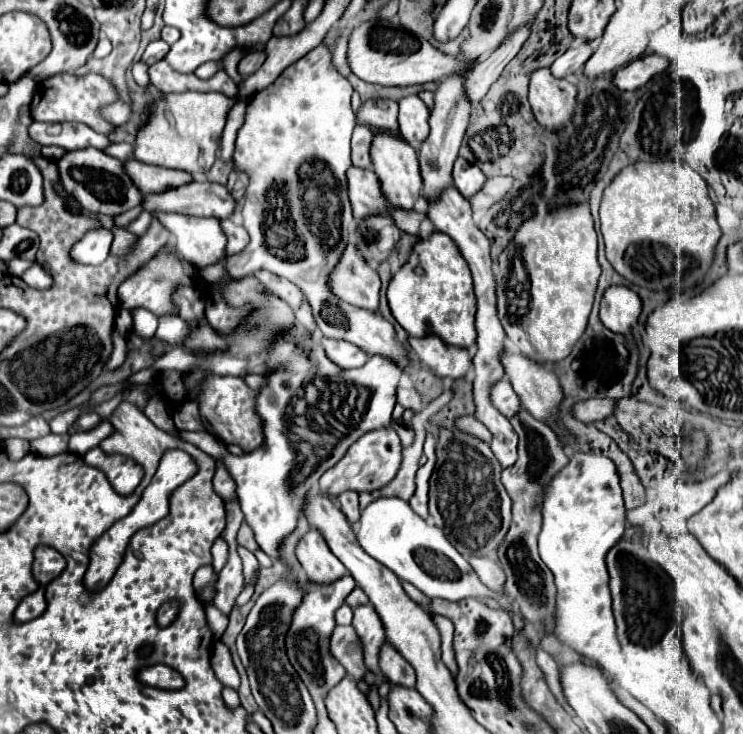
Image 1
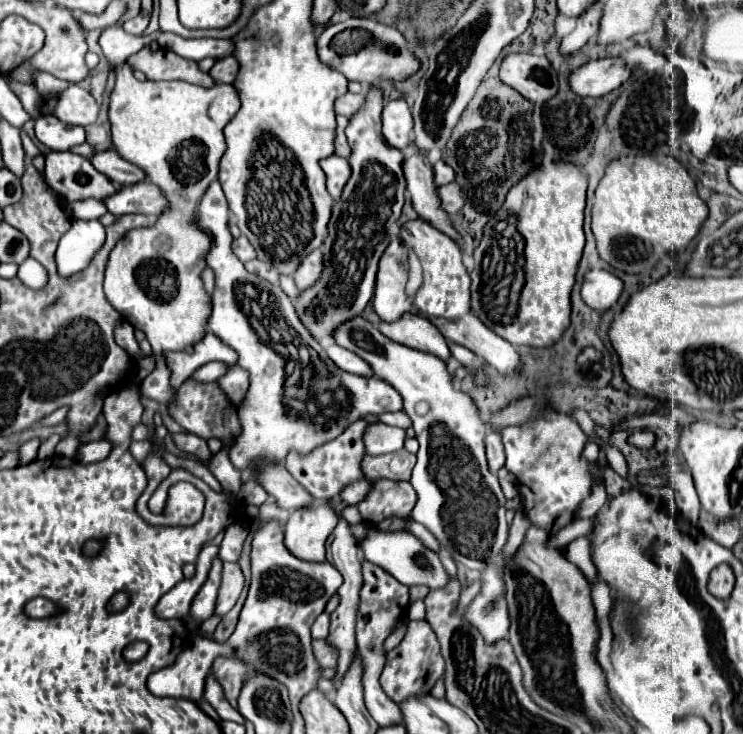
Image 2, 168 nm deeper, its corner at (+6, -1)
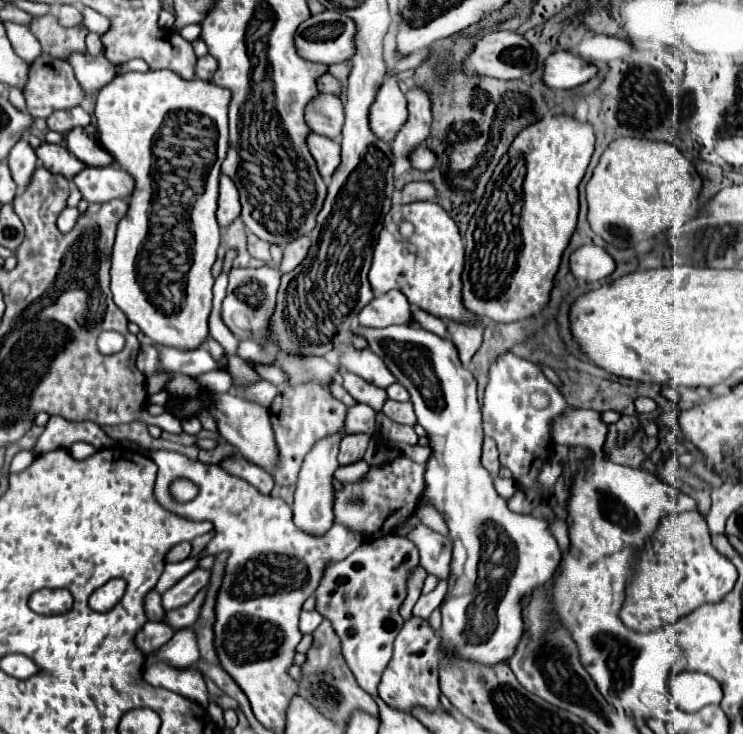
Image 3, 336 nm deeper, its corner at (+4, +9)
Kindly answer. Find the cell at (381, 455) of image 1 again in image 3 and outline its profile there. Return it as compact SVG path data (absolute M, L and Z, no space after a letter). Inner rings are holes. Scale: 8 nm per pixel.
M308 381L308 383L288 385L280 389L268 411L274 429L274 441L278 445L278 457L282 457L282 461L278 461L278 469L270 469L270 475L276 485L288 487L296 483L304 455L310 451L314 441L342 429L346 417L346 405L334 399L330 391L318 385L316 381Z

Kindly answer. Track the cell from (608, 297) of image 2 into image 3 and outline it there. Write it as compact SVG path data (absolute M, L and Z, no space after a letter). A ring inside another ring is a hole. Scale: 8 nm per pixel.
M582 245L570 255L570 271L582 281L602 281L614 271L614 259L598 245Z

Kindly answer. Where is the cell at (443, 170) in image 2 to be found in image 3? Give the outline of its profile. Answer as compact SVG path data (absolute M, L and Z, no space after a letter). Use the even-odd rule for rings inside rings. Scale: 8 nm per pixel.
M418 145L406 159L414 169L420 169L420 171L432 169L436 163L436 155L426 145Z

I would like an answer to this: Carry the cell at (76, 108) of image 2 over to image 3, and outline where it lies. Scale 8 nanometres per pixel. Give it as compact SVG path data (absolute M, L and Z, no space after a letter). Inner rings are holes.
M42 53L34 63L28 67L28 81L24 87L24 99L26 99L26 109L34 117L50 117L54 111L68 109L74 105L80 105L84 101L84 91L80 83L74 77L72 67L66 63L66 59Z

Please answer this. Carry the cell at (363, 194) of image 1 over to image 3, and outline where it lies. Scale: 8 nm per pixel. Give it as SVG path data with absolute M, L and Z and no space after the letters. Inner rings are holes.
M310 133L306 137L306 145L316 161L316 167L326 183L330 183L332 173L340 165L340 143L330 137L322 137L316 133Z

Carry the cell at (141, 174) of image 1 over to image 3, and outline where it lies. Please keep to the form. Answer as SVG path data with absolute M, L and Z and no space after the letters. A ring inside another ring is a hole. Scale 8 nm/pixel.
M88 125L88 127L74 127L66 133L66 147L68 151L80 159L84 165L90 167L104 167L112 163L110 153L106 153L106 149L102 149L102 145L96 141L96 127Z

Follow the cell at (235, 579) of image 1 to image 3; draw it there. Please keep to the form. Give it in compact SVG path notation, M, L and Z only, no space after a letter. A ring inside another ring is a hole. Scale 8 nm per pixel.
M194 569L186 577L182 577L174 587L170 587L162 595L162 607L168 609L178 609L184 607L194 599L194 595L208 583L210 571L208 569Z

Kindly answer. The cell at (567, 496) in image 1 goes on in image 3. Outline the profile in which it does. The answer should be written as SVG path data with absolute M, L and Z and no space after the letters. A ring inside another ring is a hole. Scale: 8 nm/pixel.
M512 351L500 353L492 359L482 403L482 427L484 433L496 441L500 463L512 471L518 487L528 489L536 485L542 461L552 443L550 423L568 409L570 405L558 393L558 387L552 385L534 363L520 359Z

